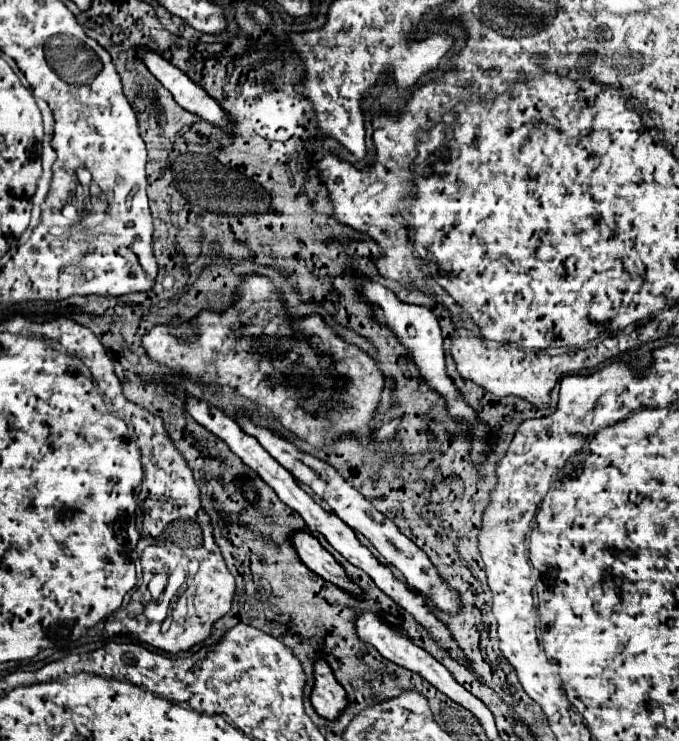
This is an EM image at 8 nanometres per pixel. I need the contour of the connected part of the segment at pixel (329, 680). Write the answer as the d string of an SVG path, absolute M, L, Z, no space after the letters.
M325 660L315 662L315 688L311 694L311 704L319 716L325 720L337 720L347 708L347 692L335 680L329 664Z

